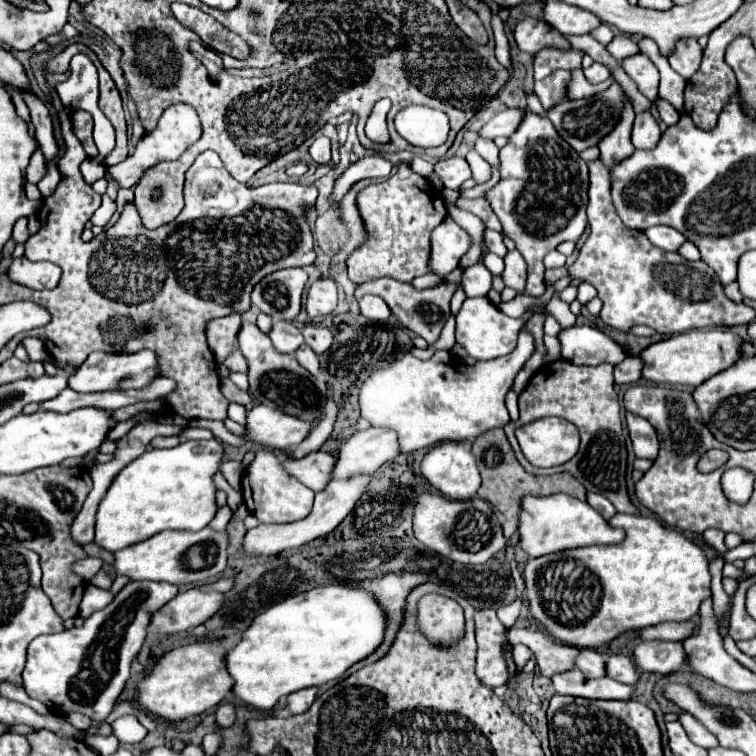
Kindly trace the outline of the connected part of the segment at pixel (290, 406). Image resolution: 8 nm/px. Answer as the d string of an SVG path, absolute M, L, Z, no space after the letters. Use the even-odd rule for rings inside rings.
M282 320L282 322L274 322L268 336L264 332L260 332L256 324L248 324L248 322L242 324L240 334L238 334L240 352L248 360L248 380L250 380L250 392L254 396L254 402L270 406L270 408L280 410L280 412L290 414L290 416L296 416L296 418L306 420L306 422L318 420L322 416L322 408L326 406L328 396L326 396L326 384L316 378L316 374L320 372L320 364L318 364L316 354L322 354L330 348L332 332L324 326L318 326L318 324L306 324L300 332L300 328L296 328L294 324L288 324L288 322ZM302 334L304 334L304 340L302 340ZM272 344L278 352L272 350ZM292 352L296 352L296 354L292 354Z

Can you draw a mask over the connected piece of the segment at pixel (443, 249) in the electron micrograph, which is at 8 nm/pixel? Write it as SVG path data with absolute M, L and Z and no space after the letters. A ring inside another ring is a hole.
M450 216L432 232L432 270L438 276L452 272L460 258L470 250L472 238Z

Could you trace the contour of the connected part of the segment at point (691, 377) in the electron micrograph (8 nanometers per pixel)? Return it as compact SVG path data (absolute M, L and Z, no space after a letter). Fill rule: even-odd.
M690 330L666 340L654 342L640 352L640 360L644 364L642 378L650 382L662 384L684 384L684 386L700 386L710 376L728 368L730 362L740 358L740 338L728 330Z

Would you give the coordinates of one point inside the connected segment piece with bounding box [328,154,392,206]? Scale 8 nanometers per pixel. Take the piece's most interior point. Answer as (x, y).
(375, 166)

